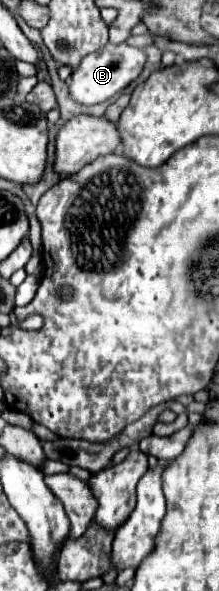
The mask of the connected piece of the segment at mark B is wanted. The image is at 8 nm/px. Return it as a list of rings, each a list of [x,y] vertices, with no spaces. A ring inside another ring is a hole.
[[[107,43],[101,51],[87,55],[81,65],[73,71],[71,81],[69,81],[69,91],[71,97],[81,103],[81,105],[97,105],[107,101],[109,97],[113,97],[115,93],[123,91],[131,81],[135,81],[139,77],[139,73],[143,71],[143,65],[147,61],[147,55],[143,49],[131,47],[127,43]]]

